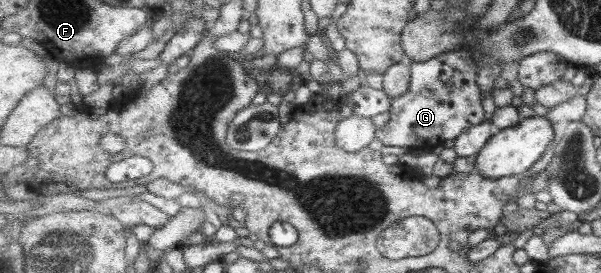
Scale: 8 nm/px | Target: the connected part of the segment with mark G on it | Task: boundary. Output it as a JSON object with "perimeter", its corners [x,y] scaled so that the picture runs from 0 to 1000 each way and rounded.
{"perimeter":[[[754,183],[710,227],[686,227],[684,238],[687,289],[682,337],[656,366],[651,447],[629,476],[627,509],[641,535],[727,553],[744,513],[760,516],[774,476],[815,436],[784,187]]]}

